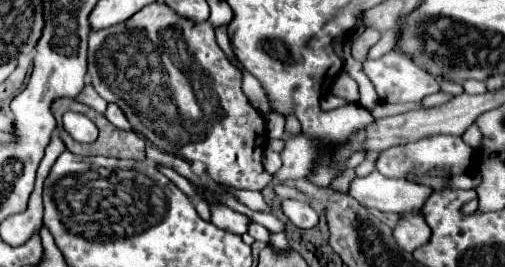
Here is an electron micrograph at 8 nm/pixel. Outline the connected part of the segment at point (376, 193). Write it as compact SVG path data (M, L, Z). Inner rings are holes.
M372 171L366 177L354 177L348 189L348 195L360 205L388 213L422 209L430 193L432 189L426 185L418 185L408 179L386 177L378 171Z

